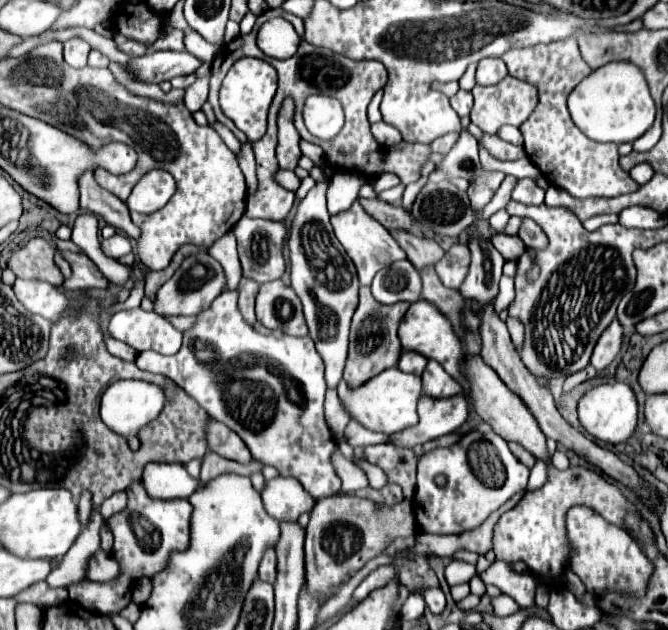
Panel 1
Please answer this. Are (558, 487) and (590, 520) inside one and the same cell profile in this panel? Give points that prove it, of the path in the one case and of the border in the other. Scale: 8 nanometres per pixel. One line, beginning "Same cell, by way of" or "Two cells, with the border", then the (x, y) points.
Two cells, with the border (567, 567), (569, 547), (565, 528), (565, 514), (569, 508), (578, 505), (588, 506), (589, 508), (594, 508), (611, 524), (623, 526)

